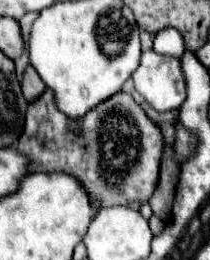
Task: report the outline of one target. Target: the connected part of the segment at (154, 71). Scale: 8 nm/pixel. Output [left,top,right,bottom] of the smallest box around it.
[132,50,186,112]

